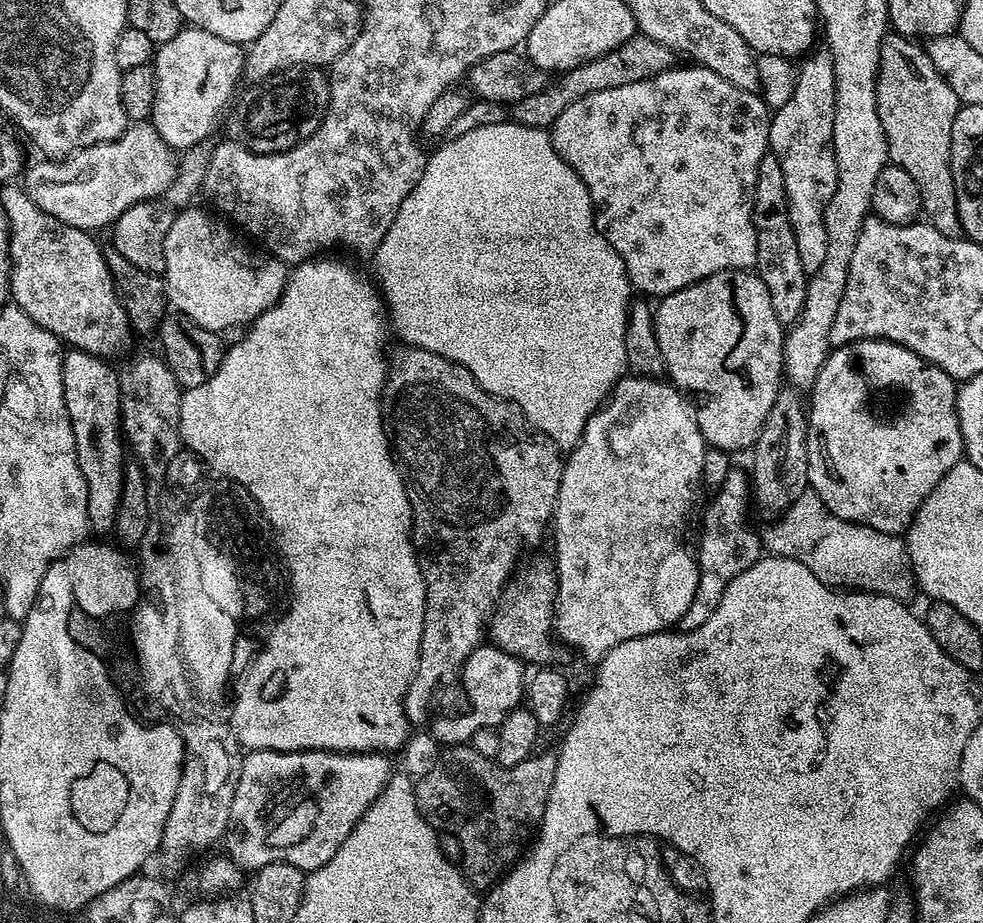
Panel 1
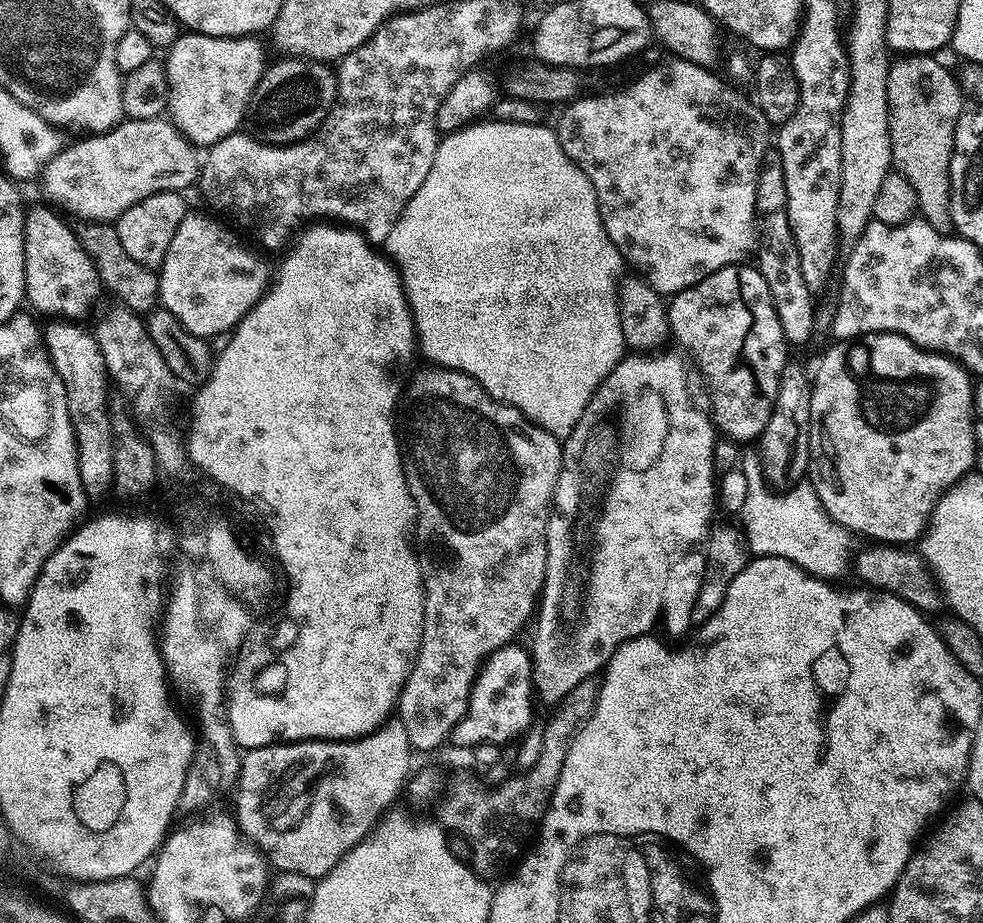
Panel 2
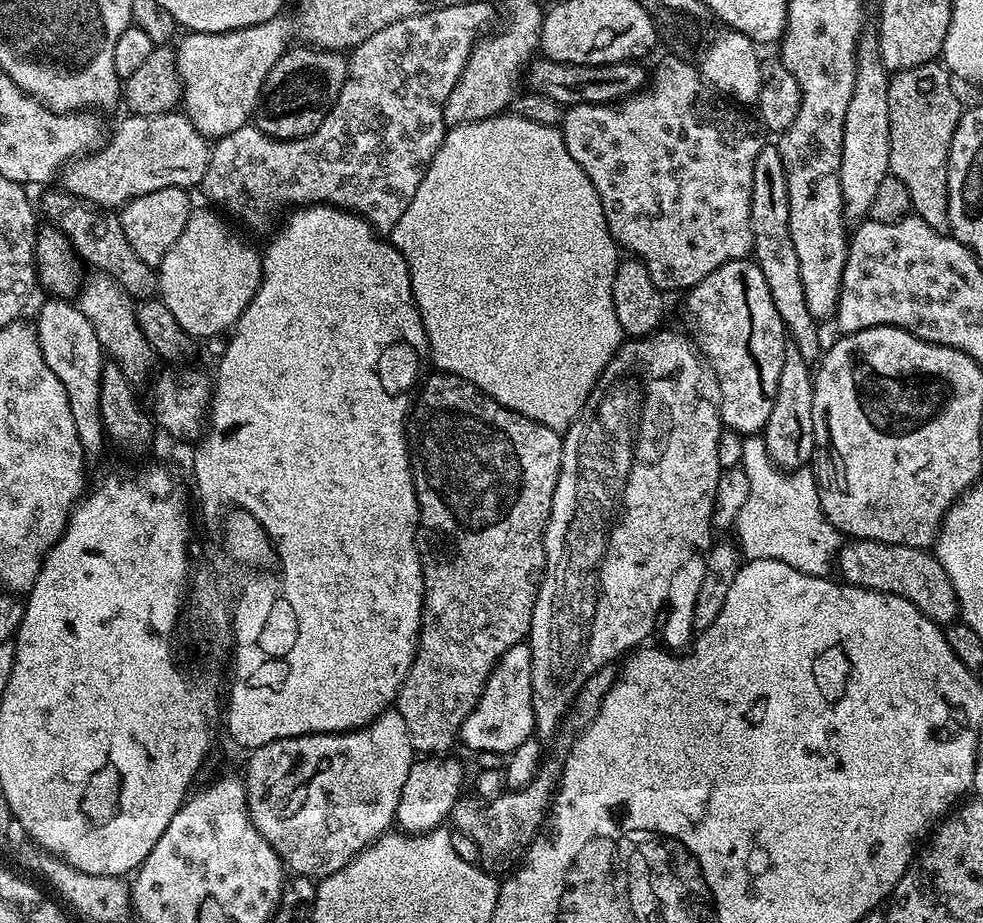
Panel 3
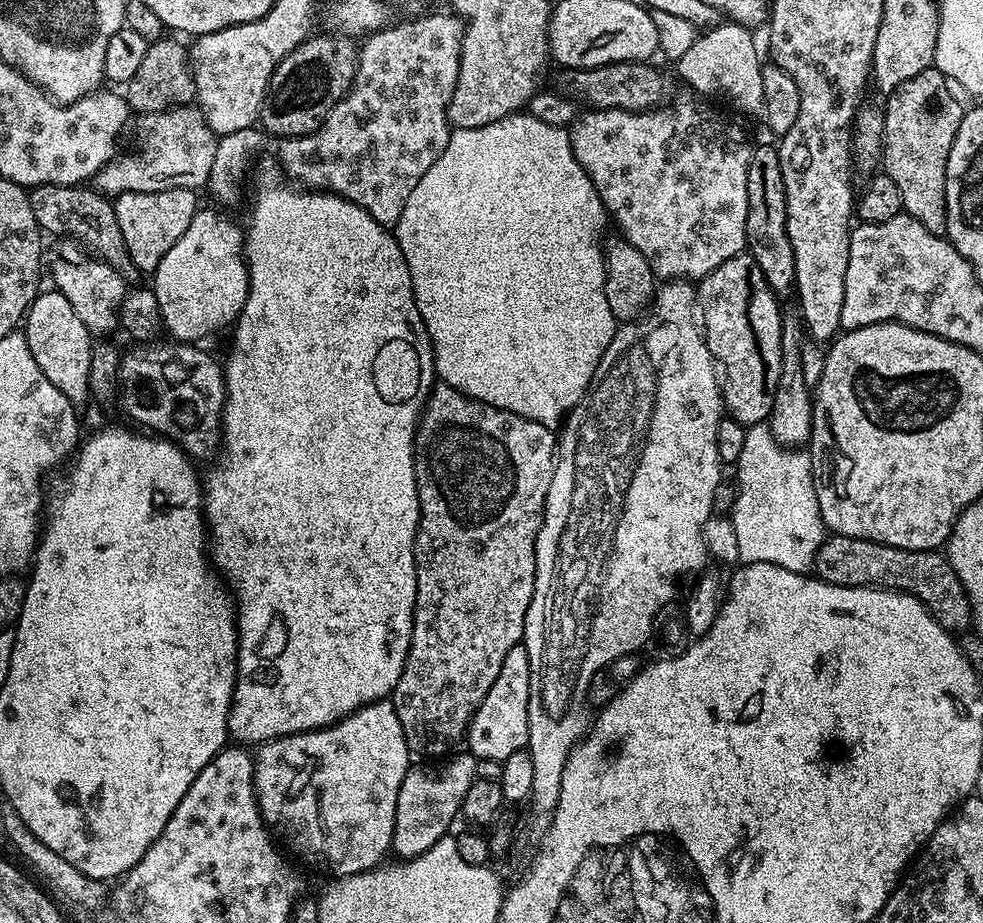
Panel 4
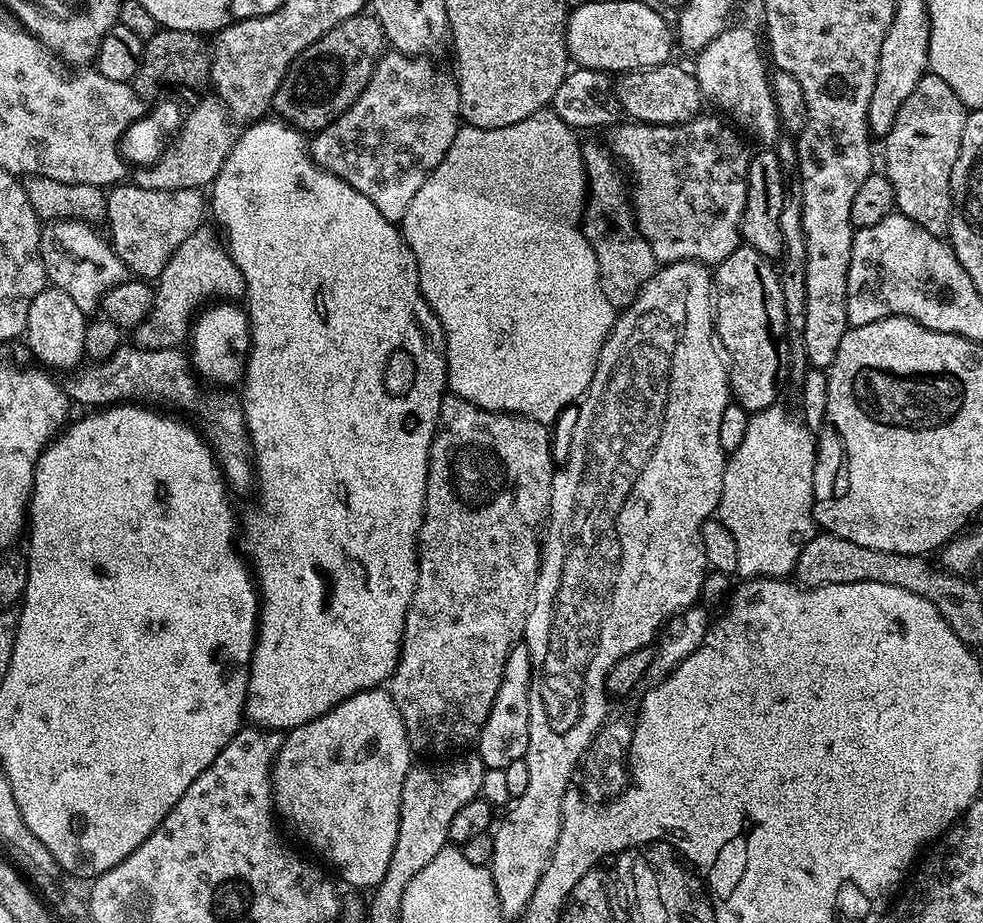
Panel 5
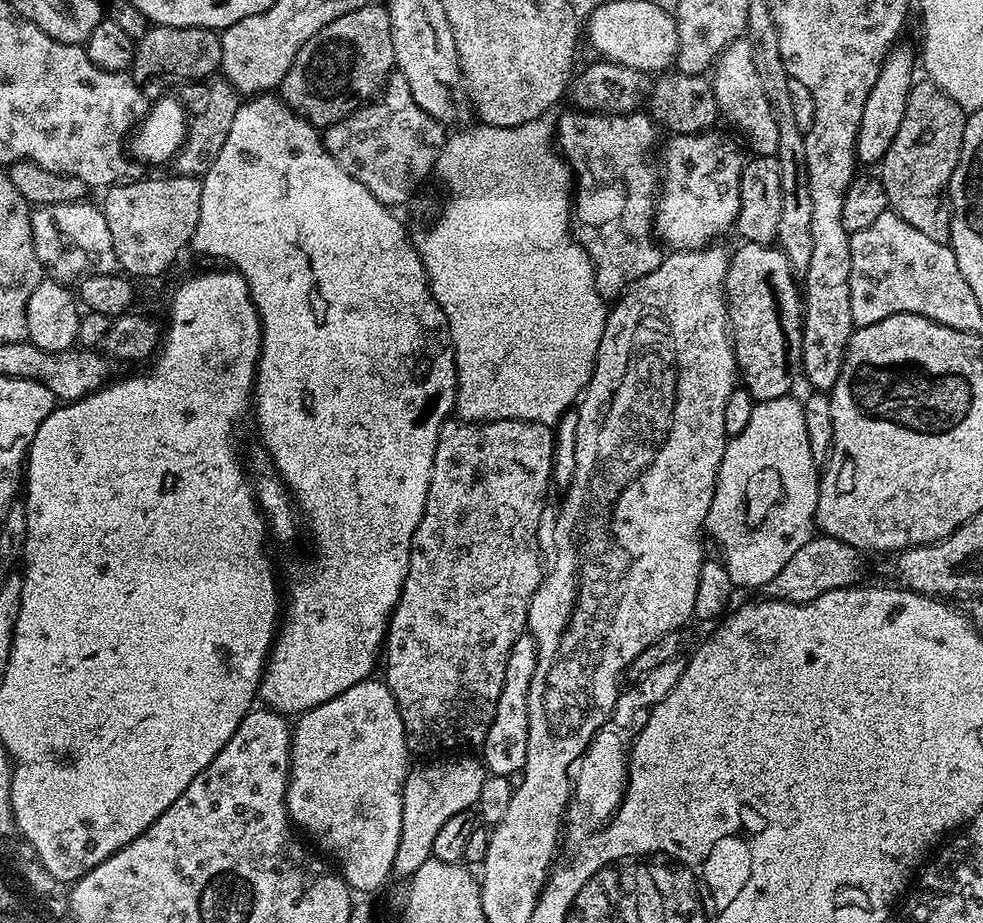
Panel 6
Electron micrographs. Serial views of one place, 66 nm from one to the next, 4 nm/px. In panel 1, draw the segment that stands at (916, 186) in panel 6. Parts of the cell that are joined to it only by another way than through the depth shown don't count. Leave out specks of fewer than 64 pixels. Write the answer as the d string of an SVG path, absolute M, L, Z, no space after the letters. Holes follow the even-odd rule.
M899 34L885 35L876 79L878 118L882 118L882 130L886 134L889 161L902 166L902 170L906 170L906 174L914 178L914 186L918 186L918 194L922 198L923 219L931 224L934 230L947 236L959 237L962 229L956 187L952 177L952 131L954 118L962 105L954 90L950 90L946 78L942 78L934 62L930 62L927 51L921 45L919 48L916 43L915 39Z

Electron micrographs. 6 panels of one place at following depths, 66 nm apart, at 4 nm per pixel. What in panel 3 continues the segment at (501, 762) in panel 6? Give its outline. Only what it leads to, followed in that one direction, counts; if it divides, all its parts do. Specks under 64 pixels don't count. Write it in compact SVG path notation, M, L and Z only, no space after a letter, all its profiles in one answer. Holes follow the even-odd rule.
M521 642L510 646L500 661L492 667L492 673L484 684L484 693L474 710L462 722L459 743L473 748L473 753L492 751L509 754L534 736L536 719L532 705L532 650L527 643Z

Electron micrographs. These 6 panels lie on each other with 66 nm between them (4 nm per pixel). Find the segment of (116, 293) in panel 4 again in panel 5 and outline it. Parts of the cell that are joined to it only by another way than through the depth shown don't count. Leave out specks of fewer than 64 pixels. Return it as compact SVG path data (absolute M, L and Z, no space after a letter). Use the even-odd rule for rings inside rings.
M53 220L40 229L40 257L47 283L70 294L78 310L85 314L95 313L107 292L130 276L111 243L96 231L93 225L82 220Z

